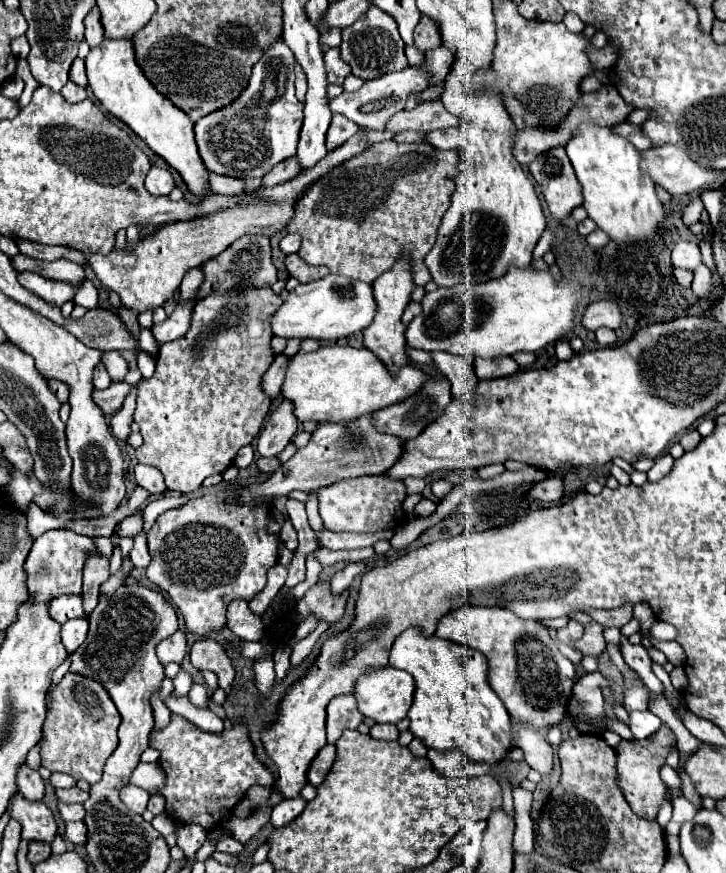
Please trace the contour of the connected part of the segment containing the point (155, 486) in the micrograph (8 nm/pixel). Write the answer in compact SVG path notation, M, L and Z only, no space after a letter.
M136 464L134 468L134 476L136 476L136 484L142 486L144 490L148 490L150 494L162 494L166 490L162 472L154 466L146 466L146 464Z

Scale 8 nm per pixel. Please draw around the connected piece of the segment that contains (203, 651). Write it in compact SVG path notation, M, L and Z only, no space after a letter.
M202 638L202 640L194 642L190 648L190 662L198 670L204 670L204 668L212 670L218 676L218 684L226 690L226 694L230 694L230 684L236 676L236 670L222 644L218 644L212 638L208 638L208 640Z

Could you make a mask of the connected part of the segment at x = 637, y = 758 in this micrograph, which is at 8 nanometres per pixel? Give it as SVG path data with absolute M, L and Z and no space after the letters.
M662 724L656 736L650 736L648 740L622 740L616 748L618 754L618 784L624 792L626 802L632 806L634 814L654 820L660 806L666 802L666 784L660 778L660 768L666 764L666 756L676 750L676 736L674 732Z

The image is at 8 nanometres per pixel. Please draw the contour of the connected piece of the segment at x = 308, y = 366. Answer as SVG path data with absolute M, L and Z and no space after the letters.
M324 346L316 352L298 352L290 358L282 384L282 398L294 404L300 422L350 422L358 416L378 412L404 400L426 384L430 376L416 366L400 368L394 378L390 370L368 350L352 346Z

